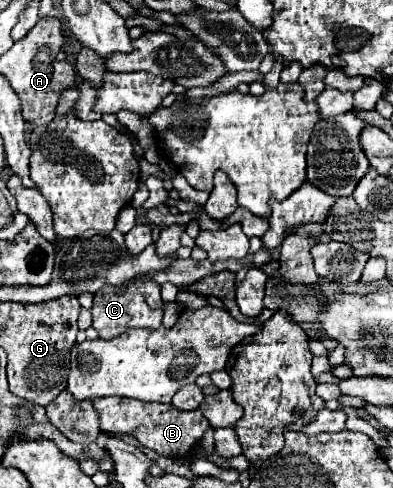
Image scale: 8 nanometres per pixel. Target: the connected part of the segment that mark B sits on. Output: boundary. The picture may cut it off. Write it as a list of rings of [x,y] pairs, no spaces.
[[[104,397],[94,401],[100,413],[100,429],[114,435],[134,435],[142,447],[156,451],[162,457],[188,459],[192,449],[200,443],[210,423],[202,417],[200,409],[180,411],[174,405],[164,403],[146,403],[128,397]]]

